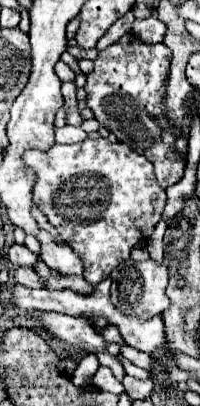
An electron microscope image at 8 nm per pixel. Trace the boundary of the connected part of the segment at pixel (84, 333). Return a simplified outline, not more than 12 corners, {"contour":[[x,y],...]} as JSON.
{"contour":[[32,314],[56,338],[94,352],[116,380],[126,376],[86,318]]}

